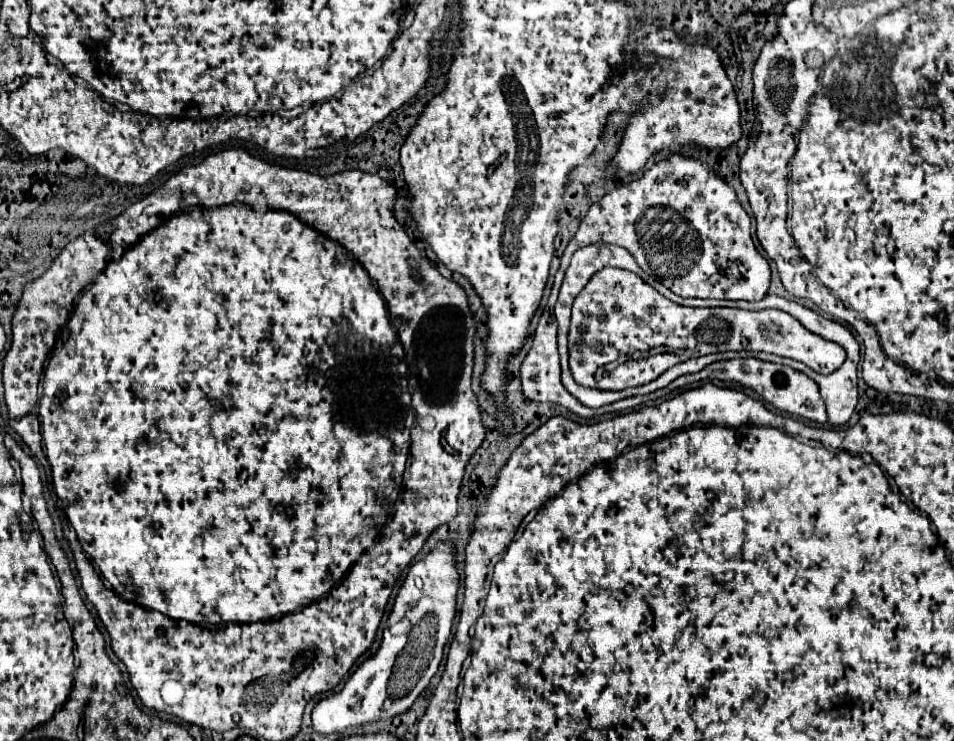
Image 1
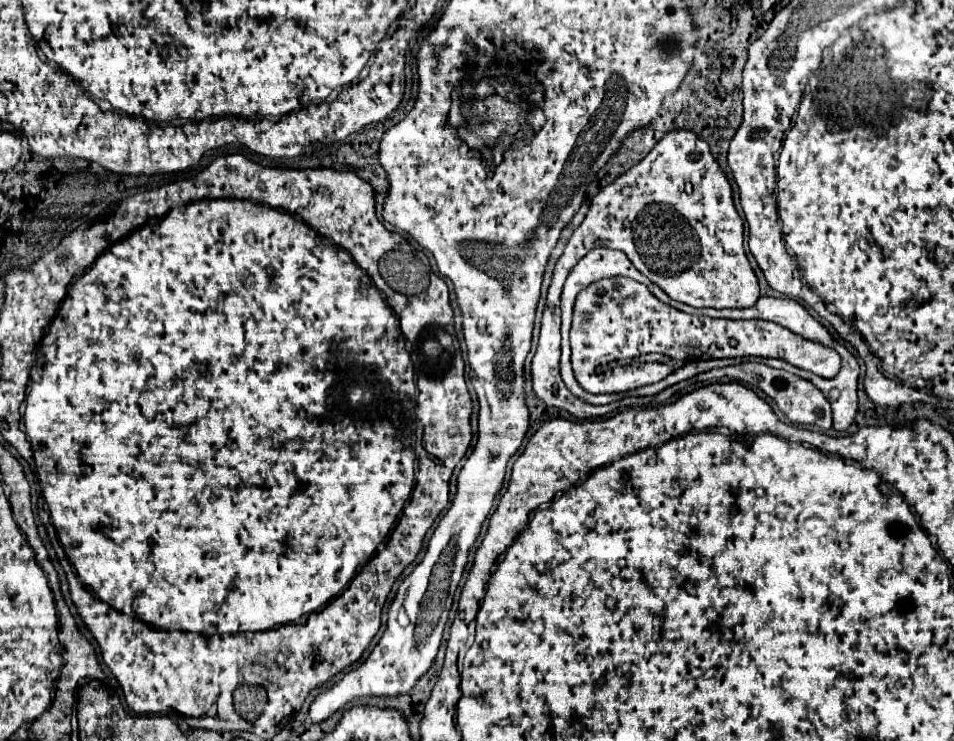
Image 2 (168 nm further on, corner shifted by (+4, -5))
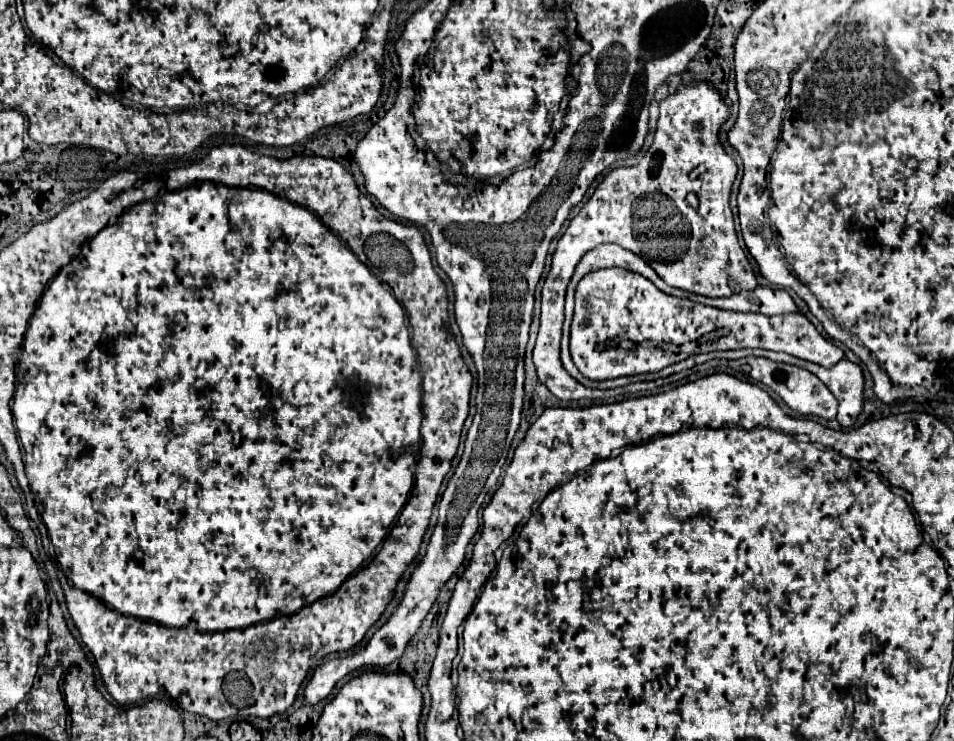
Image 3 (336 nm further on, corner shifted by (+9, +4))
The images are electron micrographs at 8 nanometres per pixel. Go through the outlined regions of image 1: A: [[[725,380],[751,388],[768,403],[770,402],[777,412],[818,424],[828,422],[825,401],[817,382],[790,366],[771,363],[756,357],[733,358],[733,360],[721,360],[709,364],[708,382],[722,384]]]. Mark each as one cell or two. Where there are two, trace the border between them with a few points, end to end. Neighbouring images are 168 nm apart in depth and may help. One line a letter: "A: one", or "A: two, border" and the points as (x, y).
A: one

